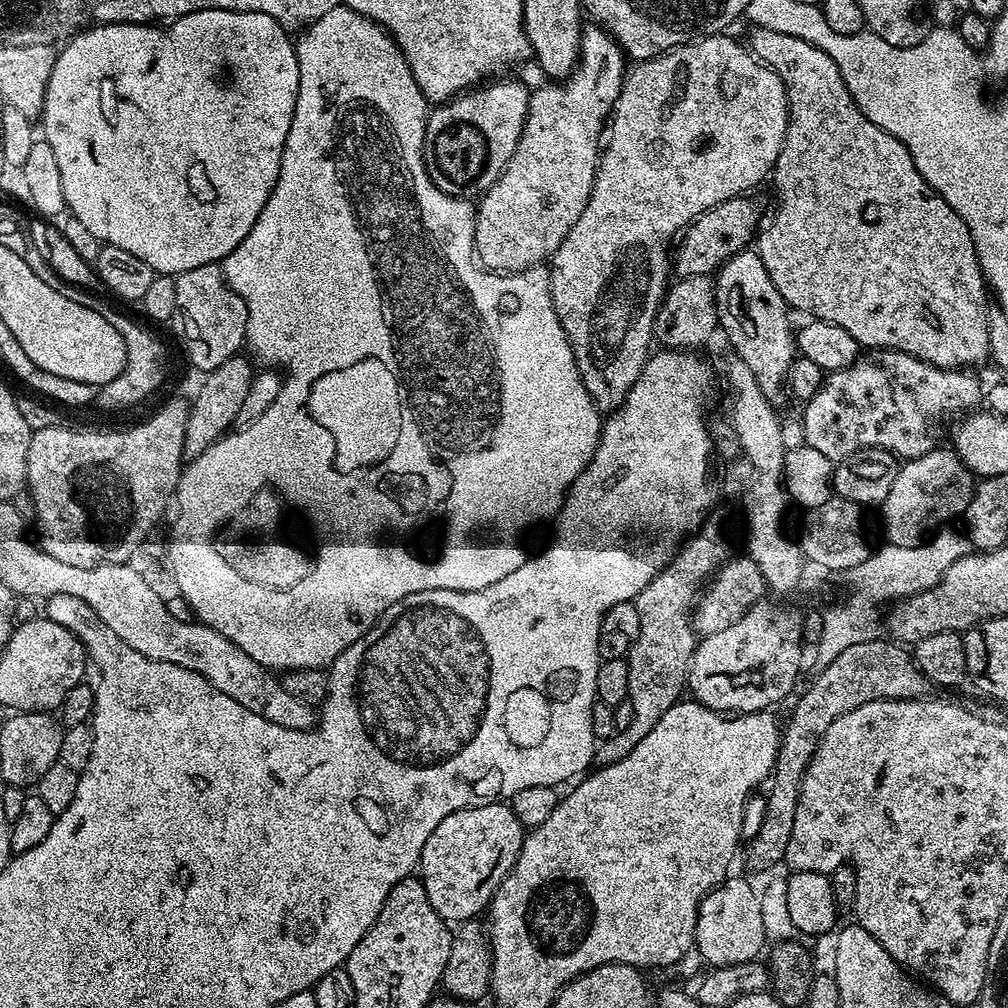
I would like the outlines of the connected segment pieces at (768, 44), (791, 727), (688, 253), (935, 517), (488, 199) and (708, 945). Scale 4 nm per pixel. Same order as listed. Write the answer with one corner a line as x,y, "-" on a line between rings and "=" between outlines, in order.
756,28
754,34
756,34
756,48
754,47
754,54
760,60
763,60
769,68
773,68
782,78
782,82
788,85
788,133
784,139
784,145
780,151
780,157
776,163
775,168
772,170
770,177
770,184
776,187
776,213
772,216
772,221
763,225
762,231
758,236
758,251
760,257
764,259
764,265
770,275
772,275
772,281
774,286
782,294
782,298
787,303
789,309
796,310
796,308
805,308
806,311
812,312
811,314
817,320
825,320
830,322
834,326
842,326
842,330
846,330
846,334
850,334
850,338
854,338
861,346
868,350
879,350
882,348
890,348
894,352
905,352
910,356
917,356
918,359
926,361
927,364
932,364
936,368
955,368
957,370
963,369
965,366
972,366
968,364
980,364
983,360
989,359
989,346
988,346
988,328
987,328
987,310
989,305
984,302
984,296
980,293
980,284
982,288
982,273
980,265
974,259
974,249
972,246
972,235
970,230
964,226
961,220
956,219
956,215
948,210
947,204
943,203
939,196
933,194
926,187
922,174
916,172
914,166
914,158
908,156
908,151
904,149
900,141
893,140
890,134
886,134
878,126
868,123
866,117
860,115
860,109
855,107
852,103
852,96
849,92
844,90
844,79
842,74
836,69
836,64
830,62
826,58
826,54
822,54
818,50
818,46
810,46
804,44
802,38
790,38
789,36
780,36
777,32
768,31
765,28
=
869,638
858,642
854,646
849,646
847,650
842,650
834,662
823,665
819,669
820,673
812,680
812,685
801,694
795,697
796,705
792,708
792,717
782,728
780,737
780,748
776,752
776,767
774,769
774,781
772,792
767,793
768,805
766,806
766,816
762,818
762,827
758,829
758,834
754,834
752,840
747,841
749,869
757,870
766,868
784,860
786,846
790,844
790,830
794,830
794,810
798,804
798,794
802,786
802,778
810,758
814,754
816,744
820,740
820,735
826,731
839,716
854,710
858,706
866,706
866,702
878,702
879,700
919,700
929,695
930,681
924,677
922,670
916,665
913,653
908,652
907,647
899,643
888,640
876,640
=
748,194
730,198
714,206
709,212
702,213
684,229
674,252
674,272
677,277
712,276
730,258
745,251
751,245
748,244
751,240
753,243
757,239
762,219
760,220
760,208
752,198
=
935,448
916,459
905,461
897,469
890,492
880,505
887,536
885,539
898,546
921,543
934,529
963,515
973,496
975,485
974,474
951,449
=
591,27
581,31
579,56
566,79
563,82
544,82
548,84
529,95
528,117
518,138
518,146
503,172
493,179
496,181
489,186
480,204
478,200
476,254
485,269
507,274
543,265
558,250
586,208
594,186
598,149
602,144
606,118
611,117
612,109
616,107
616,99
626,75
626,57
620,45
603,28
=
729,878
704,897
696,919
695,951
712,968
734,966
738,962
756,960
766,946
762,926
762,907
749,881

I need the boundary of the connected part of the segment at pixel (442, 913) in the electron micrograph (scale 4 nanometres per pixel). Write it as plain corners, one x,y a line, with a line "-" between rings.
508,802
463,808
442,818
442,822
438,822
434,834
430,834
430,838
426,838
426,846
422,846
418,865
418,876
424,882
426,898
430,898
430,906
434,906
434,910
439,916
449,922
477,919
491,904
492,896
498,890
498,886
514,866
514,862
522,850
525,835
524,825
520,824
511,803

